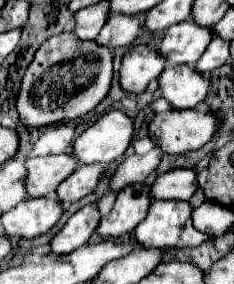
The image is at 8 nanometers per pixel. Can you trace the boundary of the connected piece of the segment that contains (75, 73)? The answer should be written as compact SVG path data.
M73 31L53 35L39 47L21 81L17 95L19 119L31 127L79 119L107 97L111 79L113 55L109 49L97 45L95 41L77 41Z

